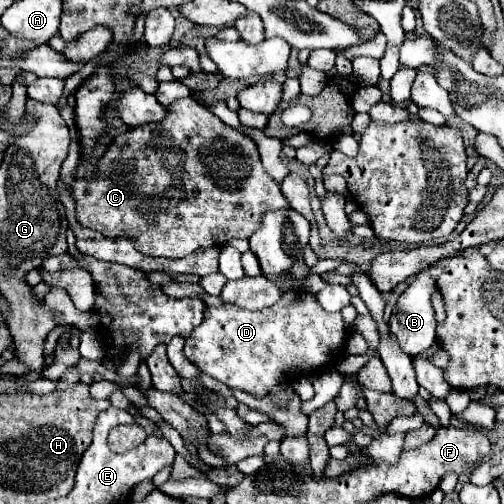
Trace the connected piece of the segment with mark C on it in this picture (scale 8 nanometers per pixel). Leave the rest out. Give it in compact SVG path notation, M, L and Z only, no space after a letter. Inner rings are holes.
M193 97L169 105L169 115L163 121L147 123L119 135L97 163L97 173L89 179L79 177L73 181L73 197L77 203L77 221L83 227L107 237L133 237L141 253L171 259L181 259L213 245L221 247L229 239L247 239L259 229L261 217L267 211L289 209L279 183L263 169L255 141L225 125Z

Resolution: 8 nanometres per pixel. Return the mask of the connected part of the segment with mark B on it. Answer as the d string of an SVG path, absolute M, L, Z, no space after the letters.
M419 273L395 303L393 315L389 319L389 327L399 341L399 347L409 355L417 355L429 349L435 341L435 311L431 305L431 295L435 293L435 289L437 289L435 279L429 277L427 273Z

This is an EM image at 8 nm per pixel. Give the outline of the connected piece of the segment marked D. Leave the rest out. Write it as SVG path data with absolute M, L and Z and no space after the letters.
M303 289L287 291L275 305L261 311L247 311L237 305L225 303L223 307L207 307L201 325L195 327L193 335L185 339L185 357L201 371L217 381L225 383L231 389L253 393L255 397L265 397L275 385L283 383L285 377L295 373L315 373L335 365L343 357L339 353L345 345L347 331L343 327L341 313L325 311L309 293Z

